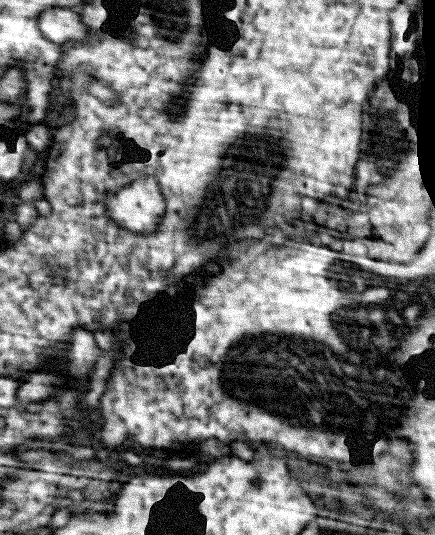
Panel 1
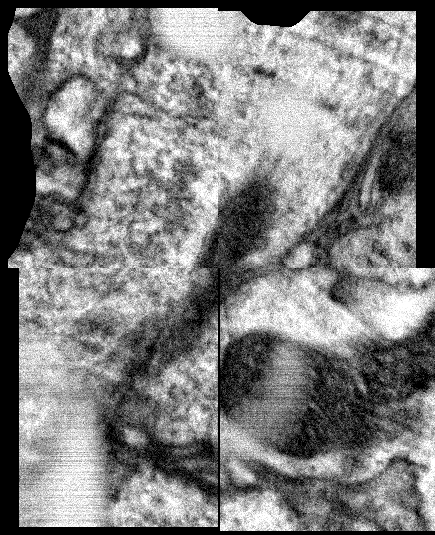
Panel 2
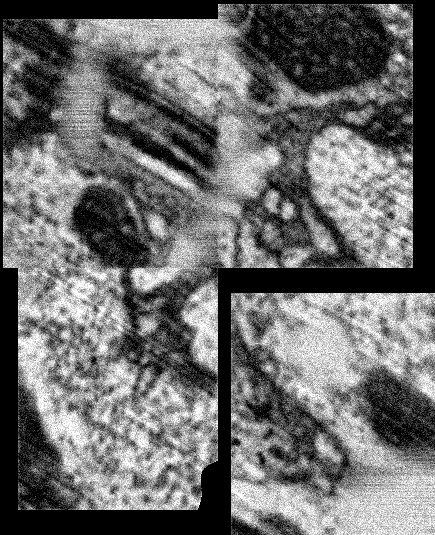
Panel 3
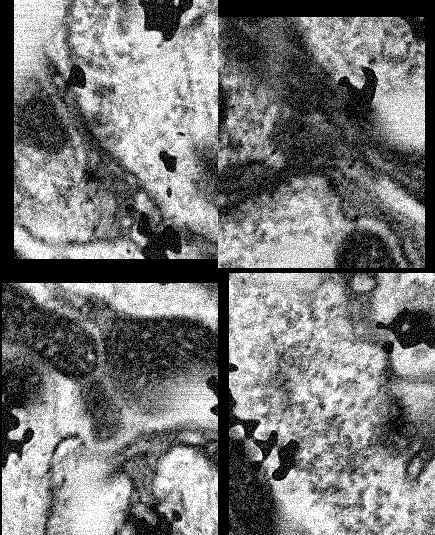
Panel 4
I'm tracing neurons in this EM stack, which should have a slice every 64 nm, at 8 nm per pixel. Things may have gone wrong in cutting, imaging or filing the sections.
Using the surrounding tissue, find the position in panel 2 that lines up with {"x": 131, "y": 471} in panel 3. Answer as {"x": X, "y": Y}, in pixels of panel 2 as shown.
{"x": 82, "y": 317}

